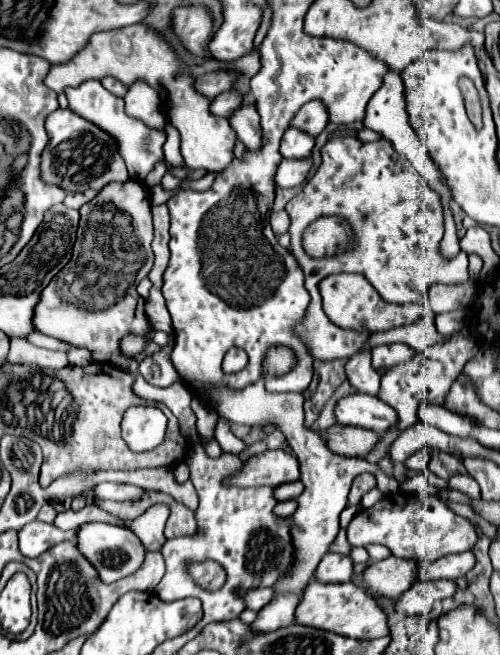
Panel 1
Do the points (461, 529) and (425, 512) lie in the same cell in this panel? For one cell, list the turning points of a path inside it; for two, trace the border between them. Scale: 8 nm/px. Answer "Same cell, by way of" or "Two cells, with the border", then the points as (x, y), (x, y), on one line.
Same cell, by way of (443, 520)

